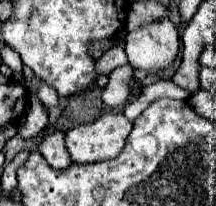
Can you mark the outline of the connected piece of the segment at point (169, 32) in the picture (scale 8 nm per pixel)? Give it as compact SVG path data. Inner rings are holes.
M169 19L151 23L151 25L143 25L135 31L131 31L127 35L127 43L125 43L125 53L129 57L129 63L133 65L133 69L143 69L145 73L167 73L173 69L175 59L179 55L179 35L175 25Z

